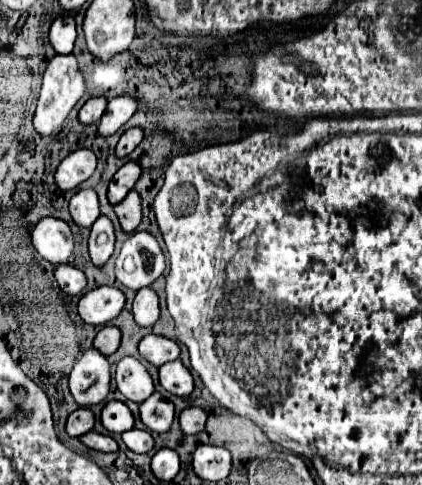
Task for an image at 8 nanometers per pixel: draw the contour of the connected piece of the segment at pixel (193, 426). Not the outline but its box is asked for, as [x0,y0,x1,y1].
[180,407,206,435]

